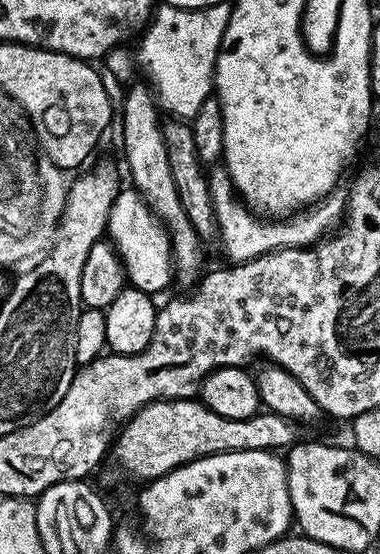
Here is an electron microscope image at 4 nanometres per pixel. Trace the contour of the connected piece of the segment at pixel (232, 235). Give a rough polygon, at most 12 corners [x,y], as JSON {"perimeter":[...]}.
{"perimeter":[[229,172],[209,175],[219,243],[233,263],[310,246],[343,215],[329,197],[284,221],[241,202]]}

